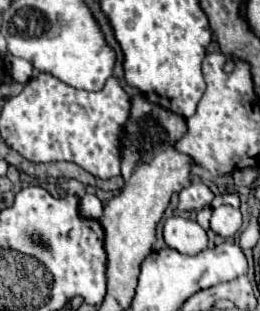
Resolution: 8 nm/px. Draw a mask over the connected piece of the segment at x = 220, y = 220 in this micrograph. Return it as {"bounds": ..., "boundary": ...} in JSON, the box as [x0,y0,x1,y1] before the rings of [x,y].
{"bounds":[211,206,241,238],"boundary":[[[219,206],[211,214],[211,230],[221,238],[233,238],[241,228],[241,212],[233,206]]]}

